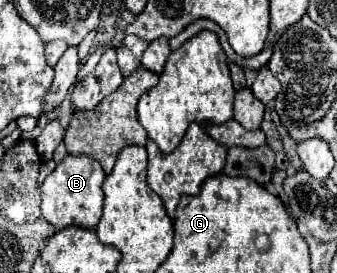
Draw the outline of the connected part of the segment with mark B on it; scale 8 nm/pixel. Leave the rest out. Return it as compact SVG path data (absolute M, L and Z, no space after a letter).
M68 154L56 170L44 180L42 184L42 216L54 224L58 230L66 226L84 226L84 228L94 228L102 216L102 182L106 174L102 166L88 158L86 154L72 156Z

